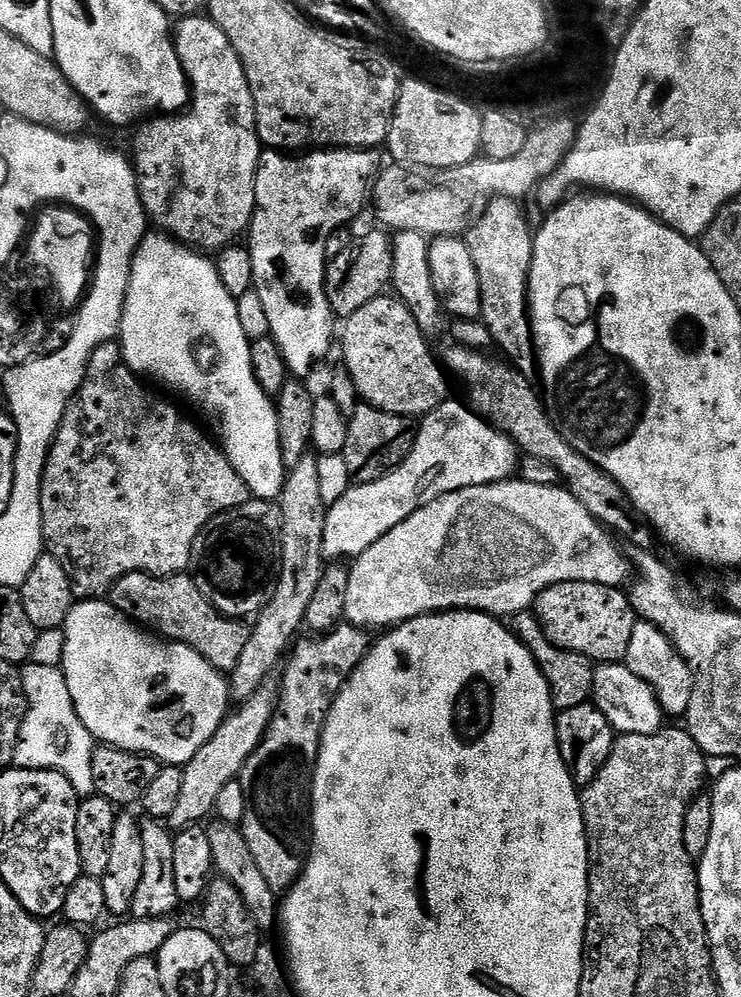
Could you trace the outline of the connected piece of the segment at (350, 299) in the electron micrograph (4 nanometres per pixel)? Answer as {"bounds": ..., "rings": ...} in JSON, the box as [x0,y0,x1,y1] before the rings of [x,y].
{"bounds":[327,230,394,317],"rings":[[[377,230],[367,238],[349,243],[349,248],[331,257],[327,279],[329,302],[339,315],[341,312],[341,317],[353,316],[358,310],[362,310],[362,306],[366,306],[366,302],[376,296],[385,295],[386,289],[392,283],[394,270],[393,243],[391,235],[387,236],[384,230]]]}

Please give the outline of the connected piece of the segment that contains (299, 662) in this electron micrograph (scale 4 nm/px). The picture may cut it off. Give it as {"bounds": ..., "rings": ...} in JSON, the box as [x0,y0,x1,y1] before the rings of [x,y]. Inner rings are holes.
{"bounds":[242,622,369,894],"rings":[[[340,622],[323,635],[313,635],[310,638],[312,640],[301,639],[291,649],[283,669],[284,682],[278,687],[276,713],[258,750],[250,754],[244,767],[242,779],[248,790],[250,808],[254,816],[256,812],[257,822],[264,827],[264,832],[247,833],[250,854],[254,854],[258,866],[262,866],[262,875],[266,877],[266,882],[270,882],[270,886],[278,894],[287,893],[289,888],[296,885],[304,873],[304,865],[308,862],[308,854],[312,850],[312,779],[316,773],[316,759],[320,756],[320,740],[324,736],[328,711],[336,701],[336,695],[344,689],[344,683],[363,662],[364,655],[369,650],[368,636],[365,629]]]}

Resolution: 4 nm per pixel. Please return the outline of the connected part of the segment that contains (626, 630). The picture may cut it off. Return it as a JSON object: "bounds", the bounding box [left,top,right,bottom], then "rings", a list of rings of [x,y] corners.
{"bounds":[534,582,638,664],"rings":[[[558,582],[542,590],[534,611],[546,634],[558,646],[582,654],[593,662],[614,664],[623,661],[630,650],[630,638],[634,638],[638,619],[633,597],[624,591],[623,587],[611,588],[598,582]]]}

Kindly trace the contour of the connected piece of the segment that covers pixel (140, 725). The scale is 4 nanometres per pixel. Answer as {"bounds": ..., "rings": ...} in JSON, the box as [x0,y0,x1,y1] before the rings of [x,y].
{"bounds":[62,598,230,766],"rings":[[[84,598],[84,601],[73,603],[70,614],[64,623],[66,634],[66,650],[64,651],[64,662],[62,671],[66,678],[66,684],[70,686],[70,696],[74,698],[74,706],[78,710],[78,716],[92,734],[93,741],[100,744],[112,744],[115,748],[130,750],[131,752],[144,752],[148,756],[155,756],[157,760],[168,766],[183,766],[210,742],[210,738],[218,730],[218,726],[224,723],[229,715],[230,707],[230,684],[225,673],[215,668],[205,656],[195,652],[188,644],[177,644],[167,638],[161,638],[151,631],[145,630],[137,624],[132,617],[121,611],[116,604],[104,598]]]}

